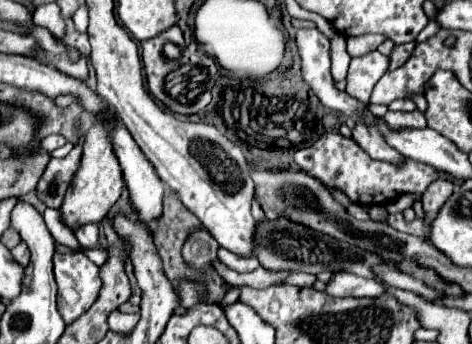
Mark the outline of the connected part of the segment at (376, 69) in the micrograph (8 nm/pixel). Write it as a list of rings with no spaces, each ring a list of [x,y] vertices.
[[[378,50],[361,58],[352,59],[348,76],[346,76],[346,92],[364,104],[370,104],[372,88],[376,86],[380,76],[385,74],[388,65],[389,58]]]

